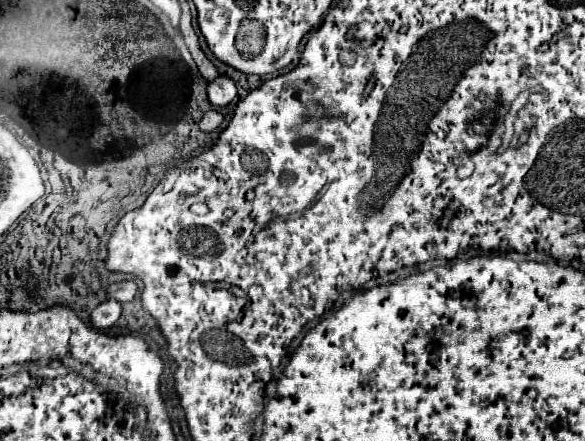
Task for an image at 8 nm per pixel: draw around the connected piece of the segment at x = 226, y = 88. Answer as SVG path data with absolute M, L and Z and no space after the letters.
M218 76L216 80L208 82L208 100L212 106L226 106L234 100L236 96L236 84L228 76Z

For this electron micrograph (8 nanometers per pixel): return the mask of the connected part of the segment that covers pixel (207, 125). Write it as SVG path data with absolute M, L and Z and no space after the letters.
M208 110L208 112L204 112L204 116L200 120L200 130L202 132L212 132L220 124L222 124L222 114L218 110Z

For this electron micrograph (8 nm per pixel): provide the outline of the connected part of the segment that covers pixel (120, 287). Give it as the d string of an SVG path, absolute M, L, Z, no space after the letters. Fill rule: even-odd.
M120 282L120 284L112 284L106 290L106 294L108 294L108 298L112 298L116 302L128 302L128 300L132 300L136 296L136 290L138 288L136 288L134 282Z

